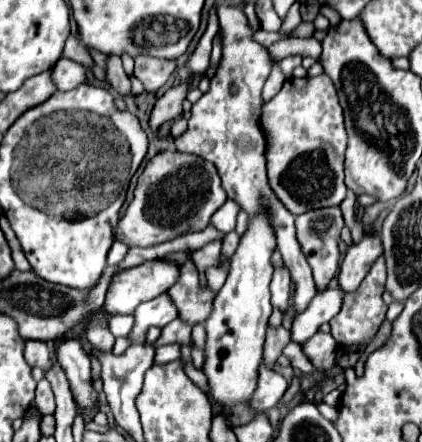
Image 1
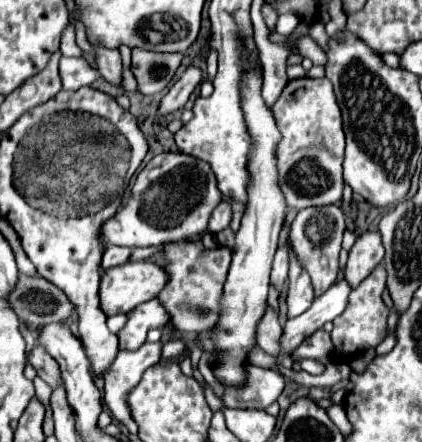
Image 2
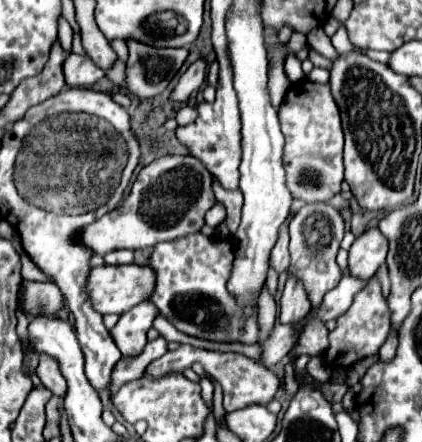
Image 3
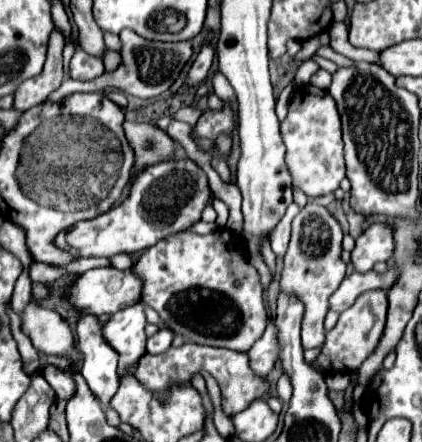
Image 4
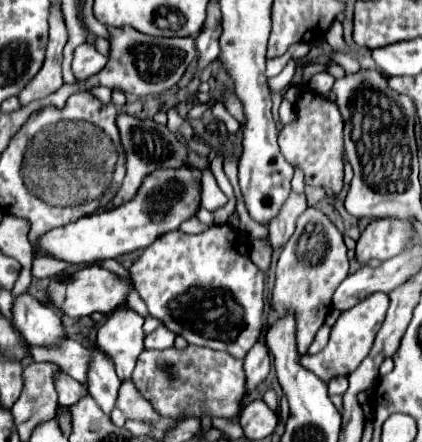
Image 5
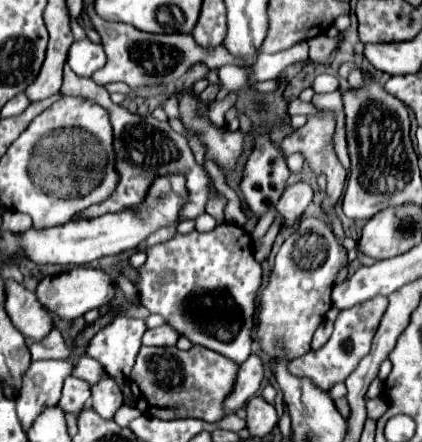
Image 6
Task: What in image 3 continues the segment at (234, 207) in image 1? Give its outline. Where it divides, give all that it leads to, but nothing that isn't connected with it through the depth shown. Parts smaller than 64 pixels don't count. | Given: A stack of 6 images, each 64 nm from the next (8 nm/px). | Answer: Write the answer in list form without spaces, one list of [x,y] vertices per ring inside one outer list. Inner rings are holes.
[[[216,204],[216,206],[212,206],[212,208],[206,212],[206,222],[208,222],[210,228],[220,226],[224,220],[226,220],[226,208],[224,208],[222,204]]]

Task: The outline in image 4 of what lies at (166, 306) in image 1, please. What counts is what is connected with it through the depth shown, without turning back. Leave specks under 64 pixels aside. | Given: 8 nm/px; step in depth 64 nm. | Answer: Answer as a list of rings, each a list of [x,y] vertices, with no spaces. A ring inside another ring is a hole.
[[[140,304],[128,306],[110,316],[102,328],[104,340],[118,352],[118,374],[124,376],[126,368],[136,364],[146,352],[146,316]]]

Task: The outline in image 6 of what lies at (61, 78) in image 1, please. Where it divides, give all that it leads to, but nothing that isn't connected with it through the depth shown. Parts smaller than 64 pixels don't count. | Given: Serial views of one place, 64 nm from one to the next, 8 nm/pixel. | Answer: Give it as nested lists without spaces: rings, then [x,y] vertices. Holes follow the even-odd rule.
[[[84,38],[84,40],[76,40],[70,46],[68,66],[72,68],[72,72],[76,76],[90,78],[104,64],[106,64],[106,56],[104,56],[104,48],[100,44],[94,44],[88,38]]]

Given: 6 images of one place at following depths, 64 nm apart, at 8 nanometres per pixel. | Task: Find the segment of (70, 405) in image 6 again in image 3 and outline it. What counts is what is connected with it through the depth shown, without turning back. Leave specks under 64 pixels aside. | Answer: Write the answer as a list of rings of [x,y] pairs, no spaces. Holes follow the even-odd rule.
[[[40,354],[40,364],[36,368],[36,374],[42,380],[42,384],[48,390],[52,390],[54,396],[64,396],[66,394],[68,384],[66,384],[66,378],[62,376],[62,372],[60,372],[60,368],[58,368],[54,358]]]

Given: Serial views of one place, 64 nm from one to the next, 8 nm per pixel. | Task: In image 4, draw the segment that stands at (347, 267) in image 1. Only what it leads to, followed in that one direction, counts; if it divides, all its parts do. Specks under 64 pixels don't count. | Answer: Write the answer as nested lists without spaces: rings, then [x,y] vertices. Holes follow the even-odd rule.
[[[388,222],[370,224],[352,250],[352,264],[358,272],[368,272],[376,262],[388,262],[394,252],[394,232]]]

